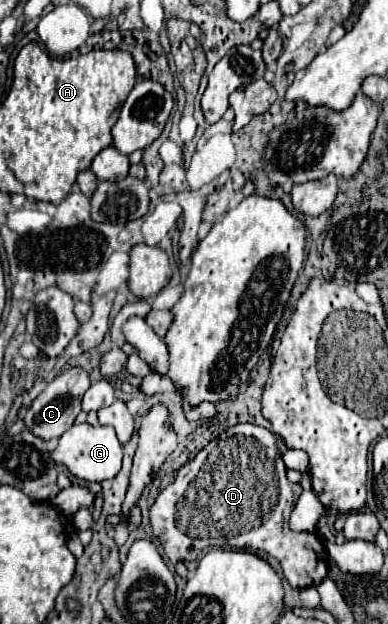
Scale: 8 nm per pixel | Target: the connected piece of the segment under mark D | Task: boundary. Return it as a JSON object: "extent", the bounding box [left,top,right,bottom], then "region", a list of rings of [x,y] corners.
{"extent":[150,424,328,590],"region":[[[236,424],[214,438],[192,460],[188,460],[176,474],[176,480],[160,490],[150,508],[152,534],[162,544],[172,564],[196,560],[206,548],[232,548],[232,550],[260,550],[276,558],[282,566],[284,578],[296,590],[318,586],[328,576],[328,552],[310,532],[292,532],[288,528],[288,514],[294,504],[294,492],[286,480],[286,466],[276,446],[276,436],[256,424]]]}

